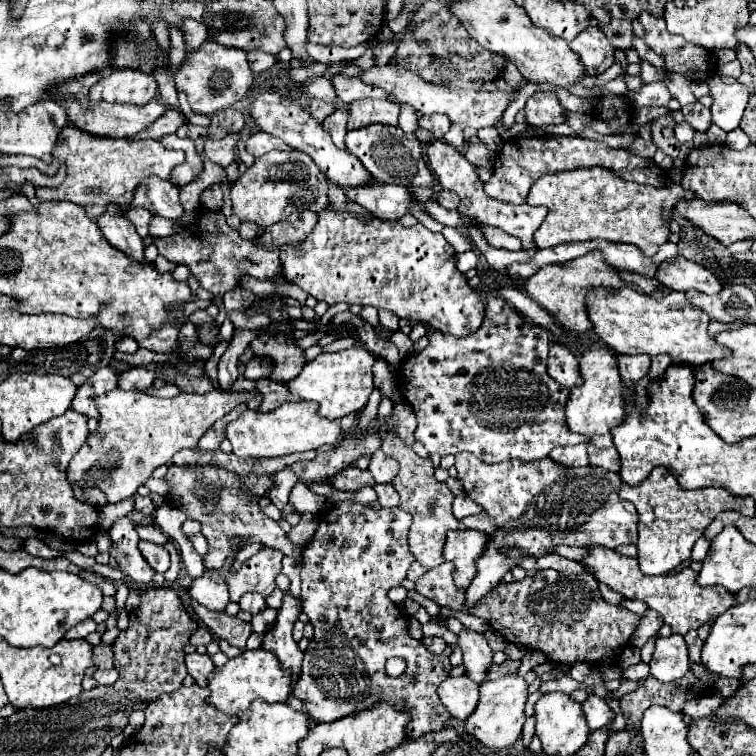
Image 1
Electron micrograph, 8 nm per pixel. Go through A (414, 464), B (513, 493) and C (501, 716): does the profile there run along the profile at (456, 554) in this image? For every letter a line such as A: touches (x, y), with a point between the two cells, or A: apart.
A: touches (445, 542)
B: touches (476, 561)
C: apart

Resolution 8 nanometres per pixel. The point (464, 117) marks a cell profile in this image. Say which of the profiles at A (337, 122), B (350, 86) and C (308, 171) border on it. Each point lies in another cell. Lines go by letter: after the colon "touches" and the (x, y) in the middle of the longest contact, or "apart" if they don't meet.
A: apart
B: touches (372, 85)
C: apart

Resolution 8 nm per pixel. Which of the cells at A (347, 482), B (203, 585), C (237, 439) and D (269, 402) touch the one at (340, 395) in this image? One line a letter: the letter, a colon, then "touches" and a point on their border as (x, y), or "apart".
A: apart
B: apart
C: touches (318, 409)
D: touches (291, 392)

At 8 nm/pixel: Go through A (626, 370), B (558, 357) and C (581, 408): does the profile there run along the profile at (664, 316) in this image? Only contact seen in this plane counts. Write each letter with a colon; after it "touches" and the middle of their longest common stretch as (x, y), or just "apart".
A: touches (635, 354)
B: apart
C: touches (611, 349)

